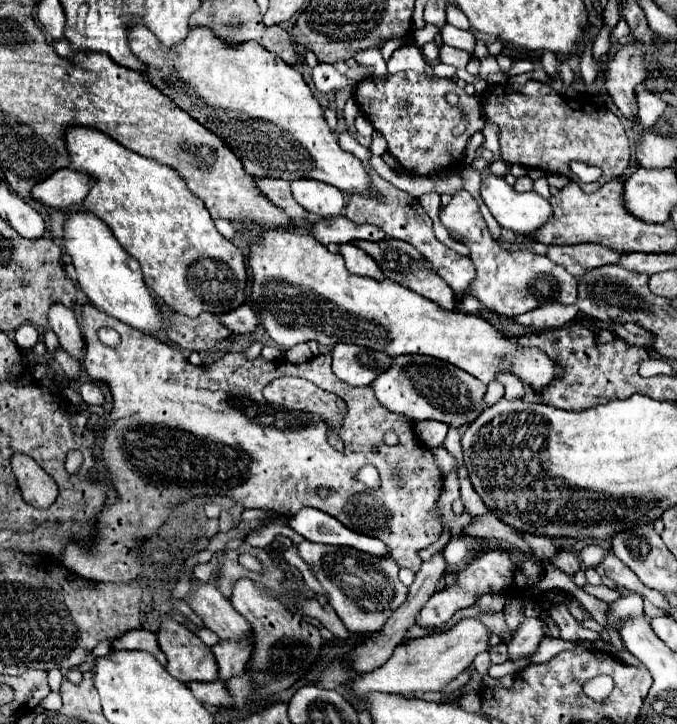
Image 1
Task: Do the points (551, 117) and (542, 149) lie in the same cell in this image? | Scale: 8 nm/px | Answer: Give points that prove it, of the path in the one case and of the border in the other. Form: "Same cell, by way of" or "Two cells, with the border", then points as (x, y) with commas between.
Same cell, by way of (540, 132)

